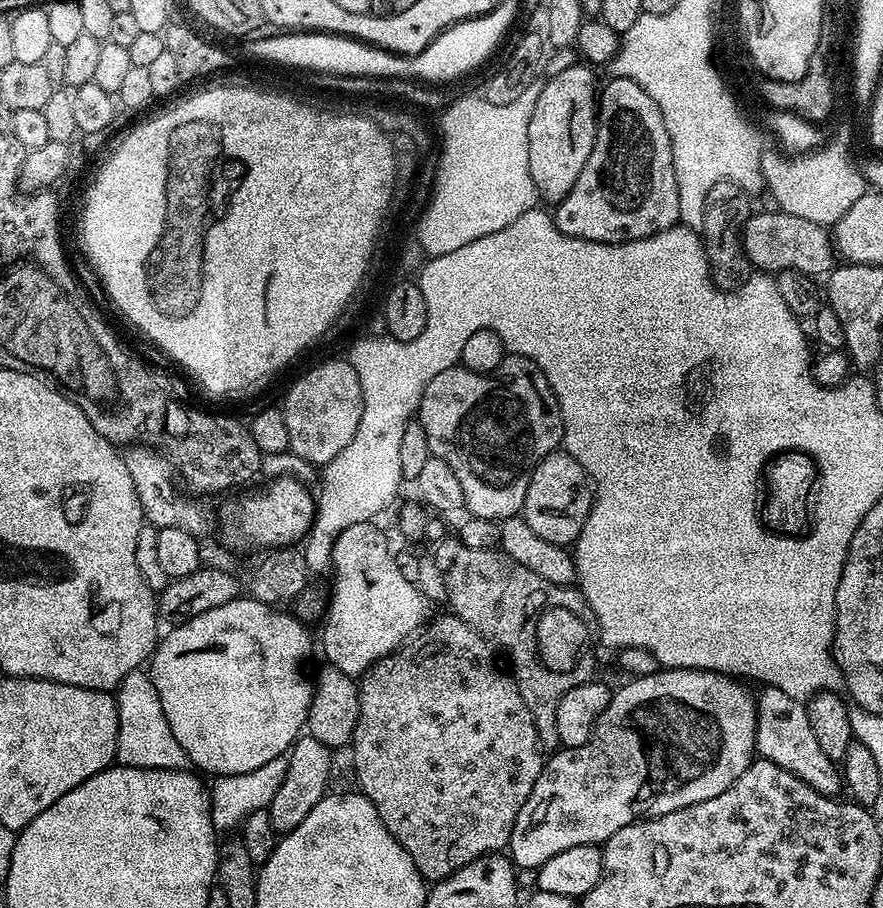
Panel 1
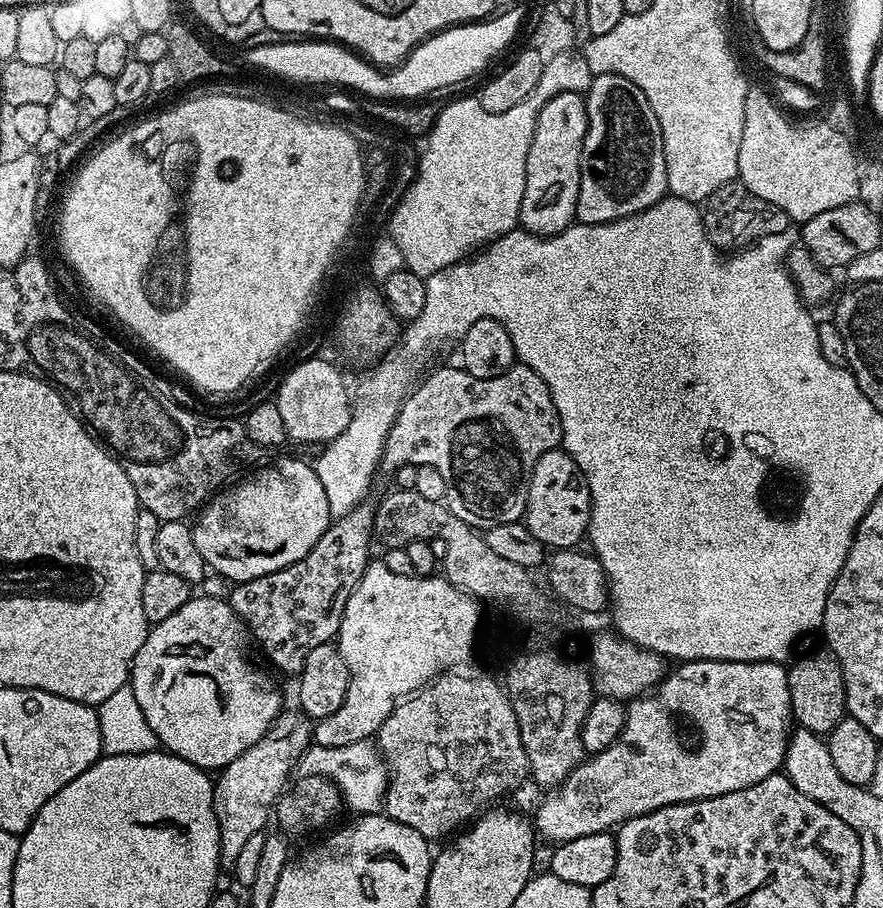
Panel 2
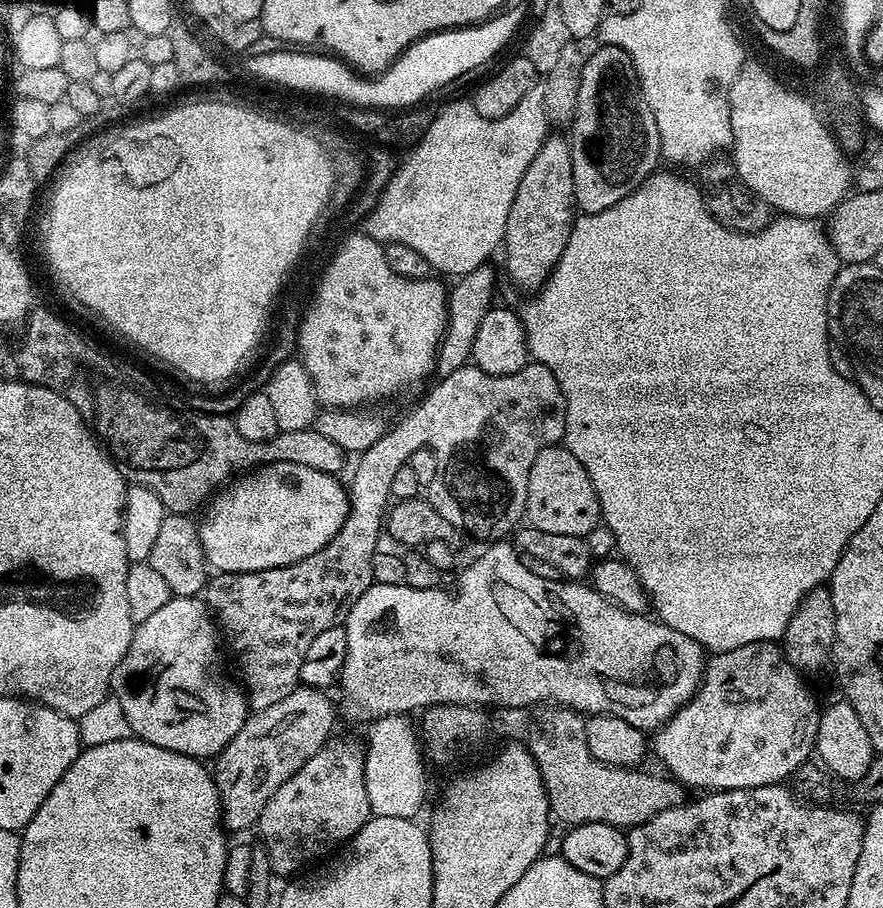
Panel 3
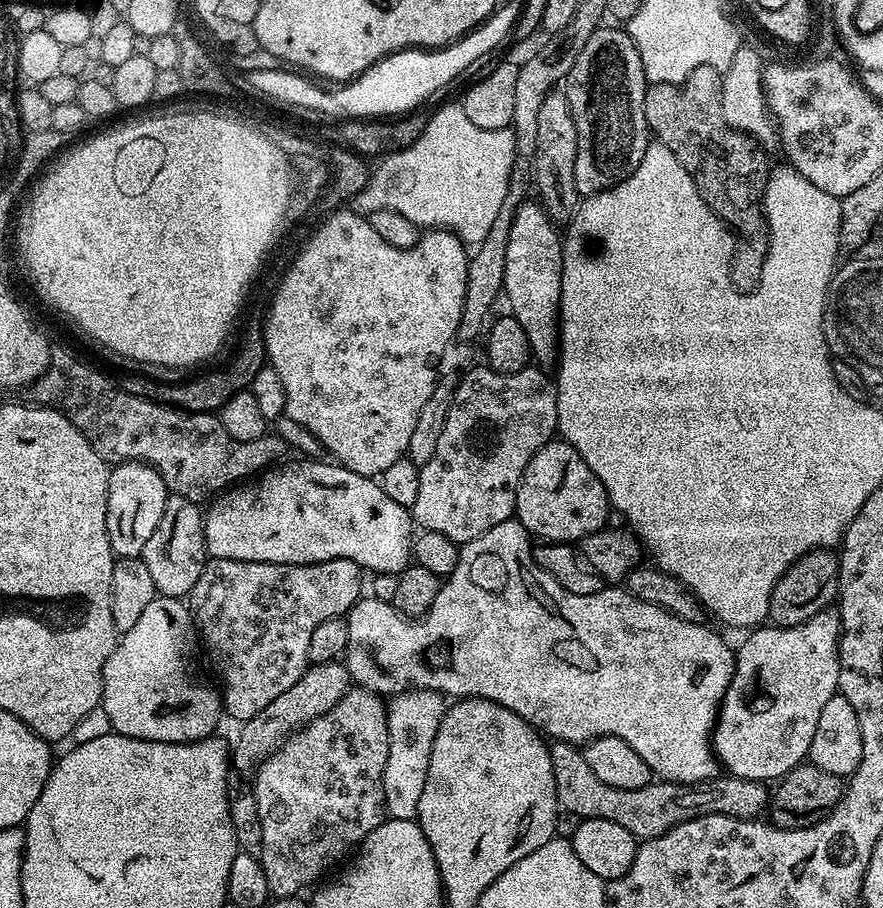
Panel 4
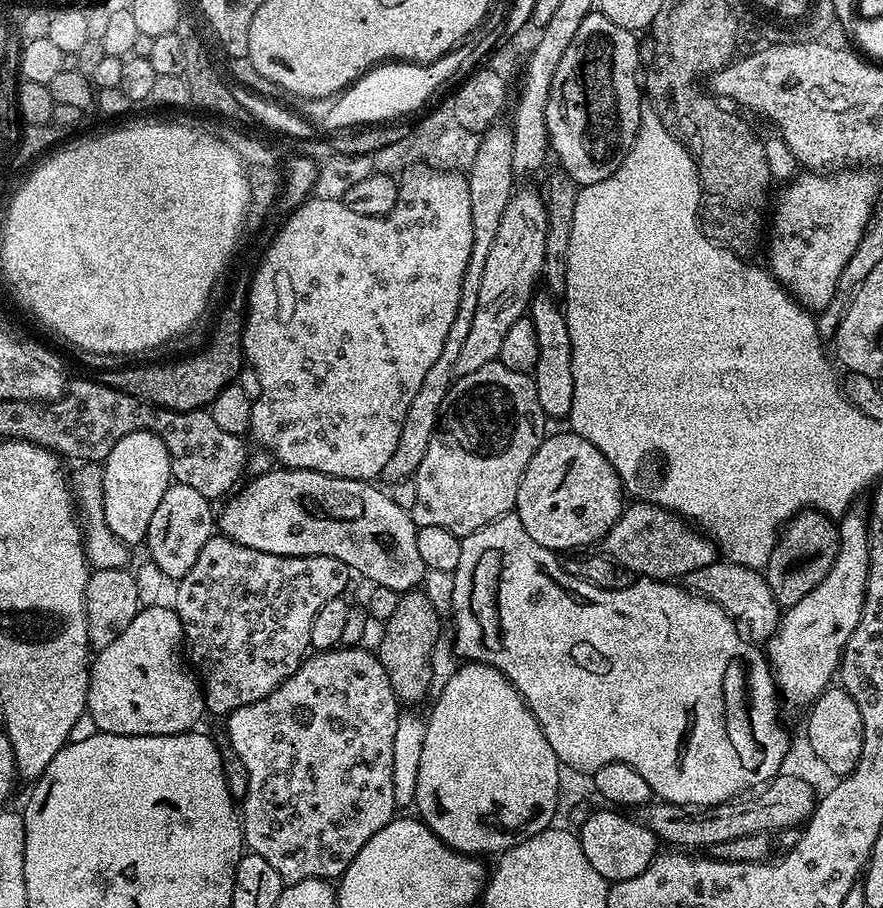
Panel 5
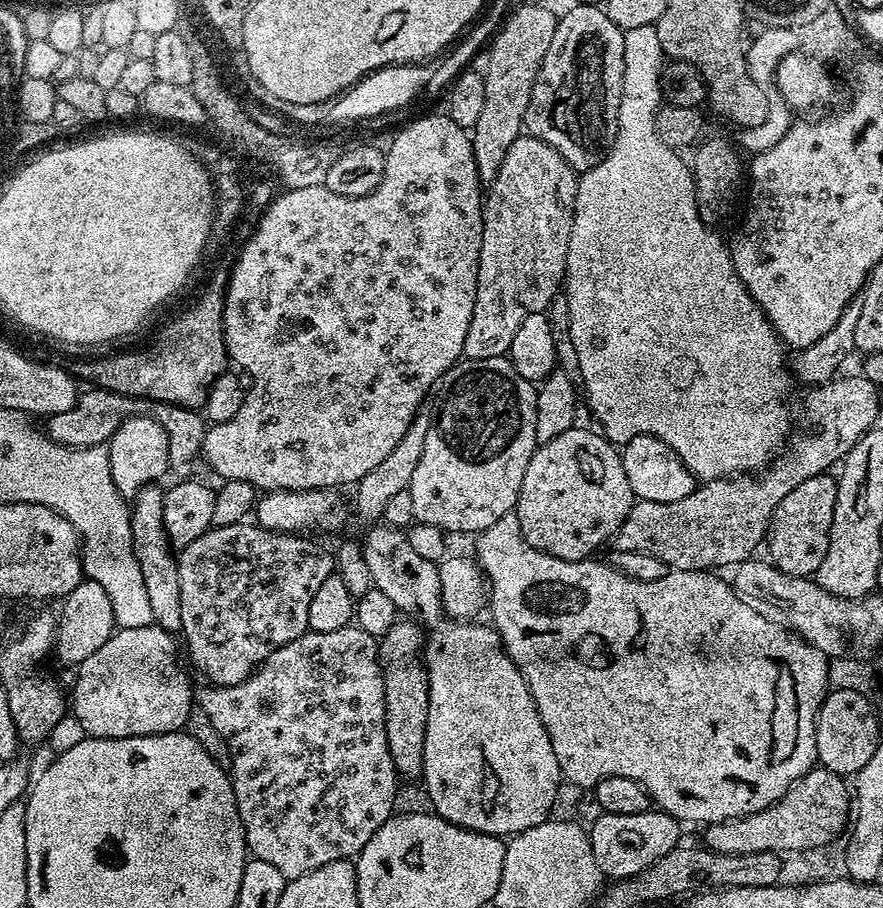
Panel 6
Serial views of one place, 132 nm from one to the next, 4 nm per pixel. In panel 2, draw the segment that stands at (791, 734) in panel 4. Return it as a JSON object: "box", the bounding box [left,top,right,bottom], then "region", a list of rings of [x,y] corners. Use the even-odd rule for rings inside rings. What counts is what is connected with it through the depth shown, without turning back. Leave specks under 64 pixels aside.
{"box":[534,660,793,845],"region":[[[689,660],[687,662],[681,663],[679,666],[667,673],[664,679],[656,685],[655,688],[647,691],[642,696],[637,696],[627,705],[626,708],[626,722],[624,723],[624,729],[620,731],[620,737],[617,738],[614,743],[612,743],[605,752],[597,752],[595,754],[589,755],[587,758],[580,761],[580,765],[576,767],[571,774],[560,783],[560,785],[552,791],[547,793],[548,796],[540,805],[536,808],[536,816],[534,815],[534,828],[537,833],[545,841],[551,842],[554,845],[565,844],[567,840],[573,840],[574,838],[582,838],[582,834],[598,834],[599,832],[607,832],[609,830],[615,829],[621,824],[625,824],[628,820],[633,820],[638,818],[642,814],[647,812],[653,812],[659,808],[664,808],[668,804],[685,804],[691,800],[705,800],[706,798],[714,798],[715,796],[721,796],[722,794],[730,794],[734,790],[742,790],[746,786],[754,786],[758,782],[762,782],[762,778],[767,776],[777,775],[783,769],[784,759],[786,758],[786,750],[788,749],[788,737],[790,735],[790,727],[793,723],[792,718],[792,703],[790,702],[790,686],[788,685],[788,668],[785,667],[783,663],[777,662],[775,660],[763,660],[762,662],[726,662],[725,660]]]}

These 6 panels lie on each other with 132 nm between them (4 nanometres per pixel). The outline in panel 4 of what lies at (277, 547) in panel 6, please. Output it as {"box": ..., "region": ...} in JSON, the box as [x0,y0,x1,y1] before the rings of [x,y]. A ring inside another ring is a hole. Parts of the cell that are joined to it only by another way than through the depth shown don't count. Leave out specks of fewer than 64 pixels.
{"box":[186,559,361,722],"region":[[[209,559],[202,570],[202,575],[198,577],[198,582],[188,591],[186,603],[188,611],[192,613],[192,619],[198,629],[199,639],[202,641],[202,648],[208,651],[208,656],[212,659],[212,664],[216,667],[216,672],[220,675],[219,687],[222,689],[222,708],[225,713],[228,712],[237,722],[245,722],[257,715],[260,711],[265,710],[270,702],[274,702],[280,694],[294,686],[303,674],[309,668],[308,651],[310,650],[310,637],[314,635],[314,629],[322,626],[335,616],[347,617],[348,612],[356,601],[361,599],[360,576],[359,571],[354,570],[354,565],[350,560],[327,560],[317,564],[263,564],[262,562],[246,562],[245,560],[217,560]]]}

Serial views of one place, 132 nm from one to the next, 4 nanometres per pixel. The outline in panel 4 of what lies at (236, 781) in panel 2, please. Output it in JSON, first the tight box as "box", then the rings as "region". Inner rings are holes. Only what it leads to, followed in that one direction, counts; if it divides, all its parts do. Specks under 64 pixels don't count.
{"box":[231,661,352,771],"region":[[[341,661],[309,665],[302,678],[290,686],[289,690],[280,694],[274,702],[270,702],[265,710],[241,725],[238,740],[232,748],[231,763],[240,770],[253,771],[261,761],[276,751],[284,740],[299,731],[314,718],[325,716],[340,701],[351,687],[352,679],[347,665]]]}

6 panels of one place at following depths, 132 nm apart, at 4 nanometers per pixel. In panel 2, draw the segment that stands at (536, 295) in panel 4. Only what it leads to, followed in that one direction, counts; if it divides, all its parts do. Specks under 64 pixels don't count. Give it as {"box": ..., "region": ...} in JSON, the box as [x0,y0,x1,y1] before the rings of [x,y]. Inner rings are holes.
{"box":[519,92,588,236],"region":[[[560,92],[542,106],[537,129],[526,154],[526,190],[522,194],[519,227],[538,236],[556,236],[576,220],[580,189],[580,159],[588,129],[588,105],[581,93]]]}

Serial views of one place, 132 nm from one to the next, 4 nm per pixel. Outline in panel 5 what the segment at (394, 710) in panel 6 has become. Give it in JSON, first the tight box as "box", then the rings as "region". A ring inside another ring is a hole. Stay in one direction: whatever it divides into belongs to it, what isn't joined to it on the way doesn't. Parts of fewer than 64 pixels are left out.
{"box":[378,590,442,705],"region":[[[423,590],[403,593],[398,610],[383,621],[384,637],[380,640],[378,655],[382,666],[388,671],[390,686],[401,705],[416,704],[431,689],[431,651],[437,637],[442,634],[441,615],[430,602]]]}

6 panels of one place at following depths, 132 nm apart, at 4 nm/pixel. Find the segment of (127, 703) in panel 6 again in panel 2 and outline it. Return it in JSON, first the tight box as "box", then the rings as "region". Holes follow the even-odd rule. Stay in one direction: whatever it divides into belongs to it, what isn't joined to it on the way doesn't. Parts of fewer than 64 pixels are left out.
{"box":[130,595,282,770],"region":[[[193,595],[186,606],[181,606],[179,610],[174,610],[170,618],[162,618],[162,622],[151,625],[148,630],[146,642],[138,650],[138,654],[132,659],[132,675],[130,677],[130,687],[134,690],[134,696],[138,698],[138,706],[142,706],[142,714],[146,717],[146,722],[150,722],[150,730],[154,730],[159,747],[166,752],[172,752],[178,758],[190,762],[194,766],[205,770],[221,770],[228,763],[239,758],[239,756],[250,746],[254,746],[267,734],[272,724],[280,716],[282,705],[280,705],[280,692],[276,689],[276,684],[260,668],[255,668],[248,661],[248,644],[250,645],[250,633],[248,625],[240,619],[240,615],[232,608],[227,599],[216,596],[196,596]]]}

